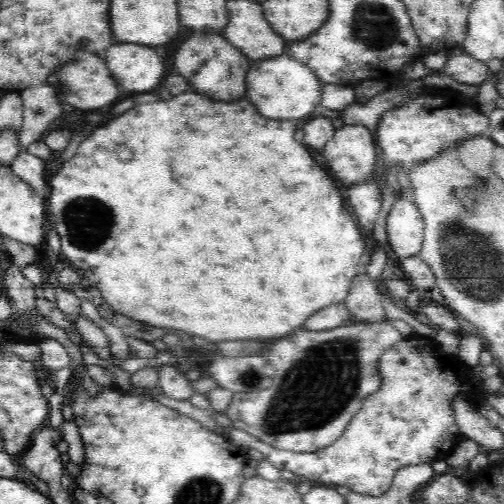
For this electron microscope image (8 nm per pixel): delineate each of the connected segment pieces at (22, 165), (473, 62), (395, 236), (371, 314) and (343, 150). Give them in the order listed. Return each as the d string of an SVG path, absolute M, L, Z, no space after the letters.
M20 152L12 162L11 171L20 180L27 181L27 185L30 188L34 188L36 193L43 194L48 192L49 176L46 160L32 156L27 152Z
M462 52L446 61L442 73L449 74L459 83L479 86L486 80L489 69L486 61L478 60L467 52Z
M398 198L387 216L388 245L396 256L417 255L423 245L425 224L418 207L410 198Z
M365 272L356 275L344 300L355 321L386 320L386 313L380 301L380 291Z
M360 124L338 125L322 153L334 178L348 187L374 177L375 137L368 127Z

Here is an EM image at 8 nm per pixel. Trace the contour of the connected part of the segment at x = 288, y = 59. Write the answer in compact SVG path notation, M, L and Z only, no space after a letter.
M288 54L253 62L245 78L249 101L256 106L256 110L262 116L274 120L292 120L292 118L308 116L320 104L322 98L324 84L321 80L316 78L316 74L308 66Z

